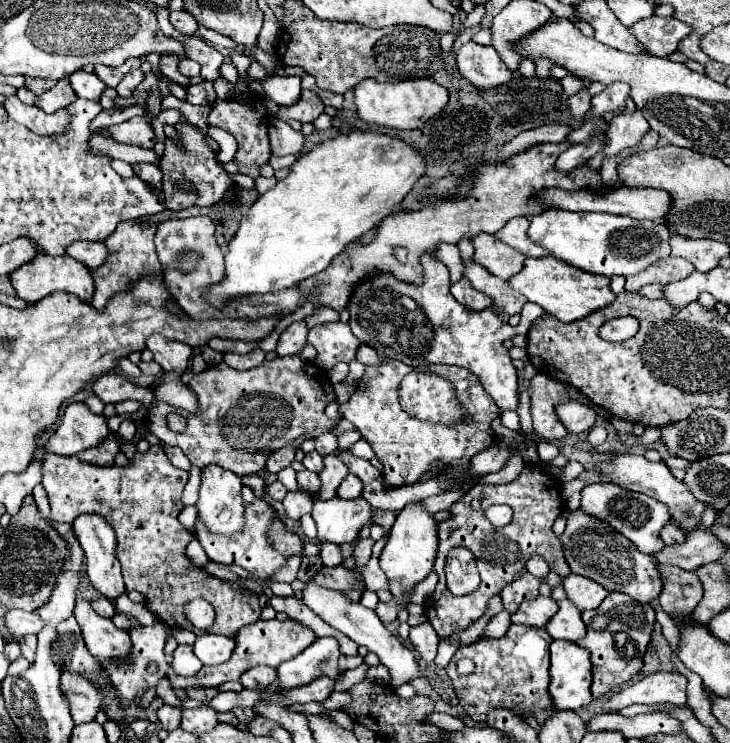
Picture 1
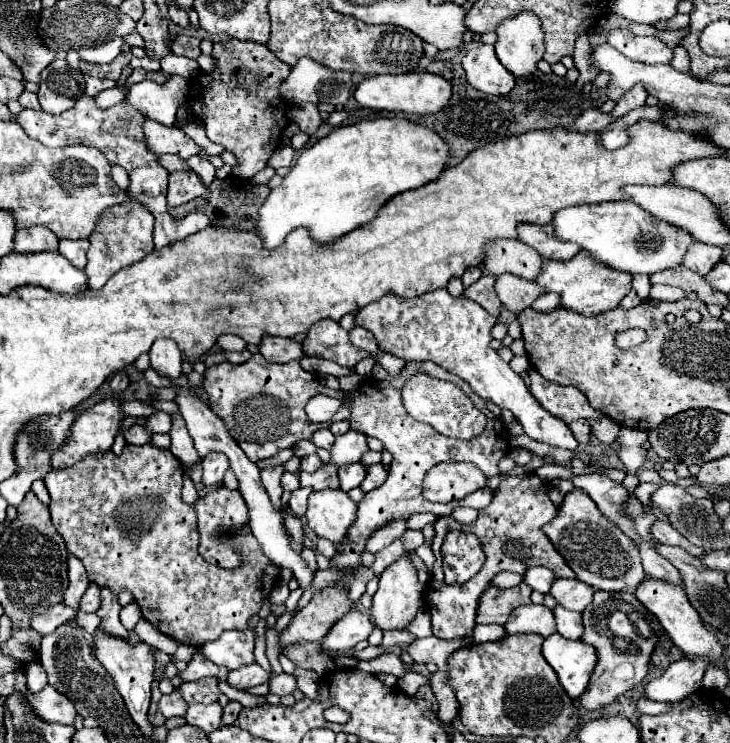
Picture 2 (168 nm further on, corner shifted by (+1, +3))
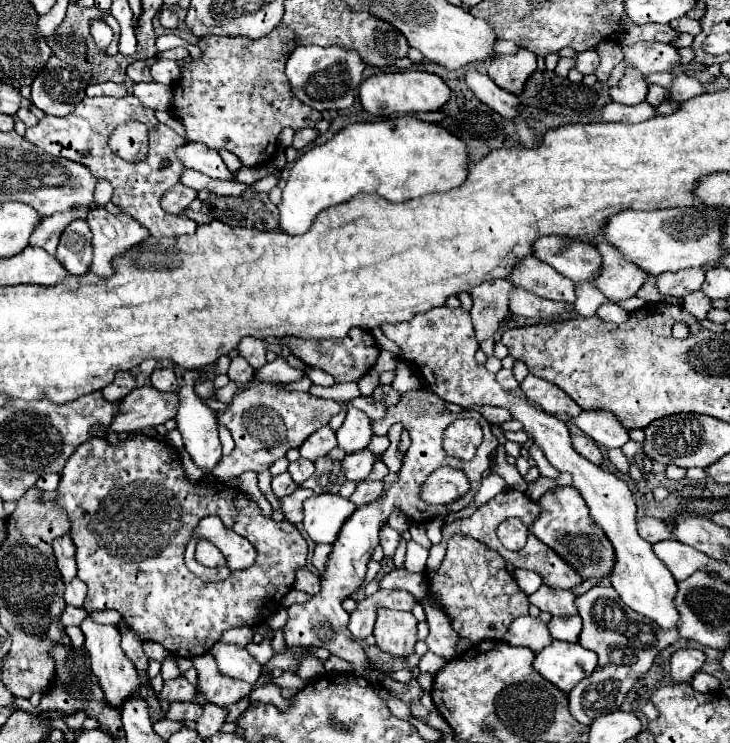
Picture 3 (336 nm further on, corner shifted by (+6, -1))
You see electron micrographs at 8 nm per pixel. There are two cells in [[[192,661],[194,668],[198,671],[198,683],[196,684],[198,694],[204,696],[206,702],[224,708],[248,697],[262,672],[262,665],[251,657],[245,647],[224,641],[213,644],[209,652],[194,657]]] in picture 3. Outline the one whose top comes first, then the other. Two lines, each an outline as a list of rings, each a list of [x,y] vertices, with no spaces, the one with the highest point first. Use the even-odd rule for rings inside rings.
[[[220,641],[213,644],[209,653],[213,655],[219,672],[229,678],[246,681],[255,686],[262,672],[262,665],[253,659],[249,651],[236,643]]]
[[[207,652],[193,658],[193,666],[198,671],[198,694],[204,696],[208,703],[224,708],[237,704],[237,701],[248,697],[255,688],[251,683],[236,680],[219,672],[213,655]]]

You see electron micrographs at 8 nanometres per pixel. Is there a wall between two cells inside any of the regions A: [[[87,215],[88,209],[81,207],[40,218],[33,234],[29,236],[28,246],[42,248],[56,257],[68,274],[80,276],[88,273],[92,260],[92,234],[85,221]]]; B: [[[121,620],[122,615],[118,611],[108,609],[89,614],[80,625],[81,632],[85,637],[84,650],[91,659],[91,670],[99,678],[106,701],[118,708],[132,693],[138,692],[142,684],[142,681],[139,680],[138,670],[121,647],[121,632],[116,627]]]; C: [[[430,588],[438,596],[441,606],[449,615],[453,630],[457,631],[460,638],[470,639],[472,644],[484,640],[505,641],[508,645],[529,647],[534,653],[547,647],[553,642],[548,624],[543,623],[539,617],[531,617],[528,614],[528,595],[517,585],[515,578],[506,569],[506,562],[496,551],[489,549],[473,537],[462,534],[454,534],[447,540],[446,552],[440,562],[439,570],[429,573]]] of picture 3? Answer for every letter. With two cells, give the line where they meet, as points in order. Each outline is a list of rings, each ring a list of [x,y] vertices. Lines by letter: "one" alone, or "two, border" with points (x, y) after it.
A: two, border (84, 220), (82, 218), (75, 219), (62, 231), (54, 255)
B: two, border (89, 616), (97, 622), (113, 624), (115, 626)
C: two, border (528, 614), (518, 616), (508, 626), (502, 640)

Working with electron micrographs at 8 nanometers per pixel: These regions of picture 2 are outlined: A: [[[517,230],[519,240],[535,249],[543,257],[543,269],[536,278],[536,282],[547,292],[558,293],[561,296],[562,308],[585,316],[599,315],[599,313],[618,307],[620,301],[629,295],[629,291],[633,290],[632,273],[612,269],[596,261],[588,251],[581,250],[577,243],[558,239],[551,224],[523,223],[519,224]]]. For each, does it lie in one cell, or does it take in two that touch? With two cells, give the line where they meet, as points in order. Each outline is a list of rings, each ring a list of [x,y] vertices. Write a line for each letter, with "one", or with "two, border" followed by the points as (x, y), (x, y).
A: two, border (581, 250), (567, 260), (543, 259)

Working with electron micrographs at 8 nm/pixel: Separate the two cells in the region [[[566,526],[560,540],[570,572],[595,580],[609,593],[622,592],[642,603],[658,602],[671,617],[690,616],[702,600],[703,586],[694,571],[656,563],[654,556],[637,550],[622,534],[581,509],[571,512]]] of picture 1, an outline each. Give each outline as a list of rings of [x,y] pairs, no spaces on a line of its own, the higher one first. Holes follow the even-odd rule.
[[[581,509],[571,512],[566,526],[560,540],[570,572],[595,580],[609,593],[622,592],[642,603],[657,602],[663,590],[663,580],[654,556],[637,550],[622,534],[597,518],[585,514]]]
[[[657,563],[663,590],[657,599],[668,616],[690,616],[702,600],[703,586],[694,571]]]

